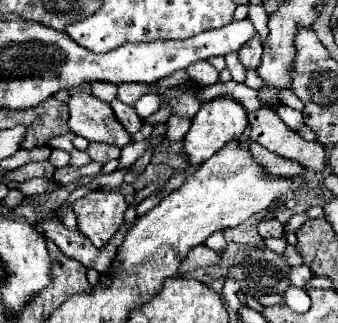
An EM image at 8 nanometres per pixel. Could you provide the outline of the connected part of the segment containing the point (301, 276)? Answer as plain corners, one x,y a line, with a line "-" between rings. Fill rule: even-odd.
295,266
291,272
291,282
293,282
293,286
299,286
299,288
305,288
305,284
311,278
313,278
313,272
307,266

